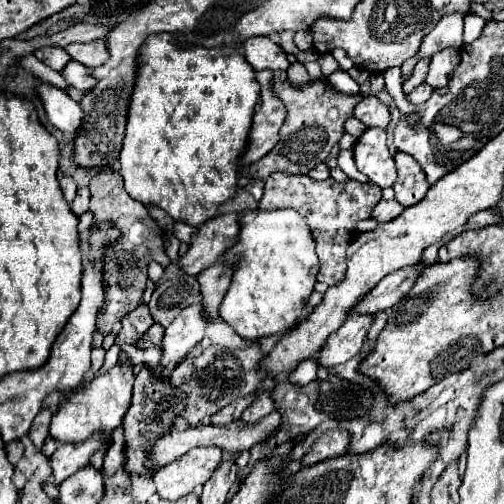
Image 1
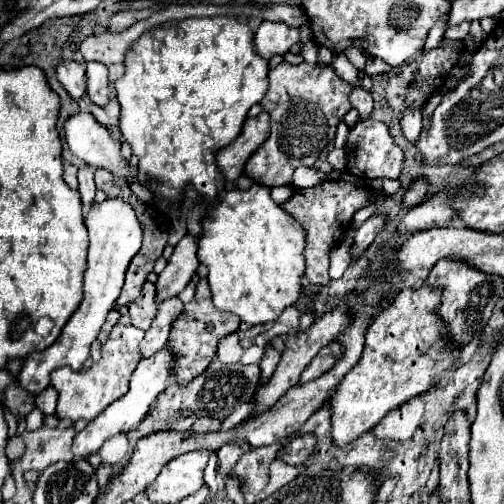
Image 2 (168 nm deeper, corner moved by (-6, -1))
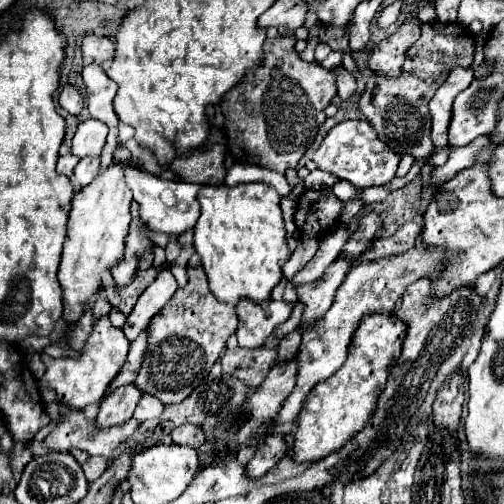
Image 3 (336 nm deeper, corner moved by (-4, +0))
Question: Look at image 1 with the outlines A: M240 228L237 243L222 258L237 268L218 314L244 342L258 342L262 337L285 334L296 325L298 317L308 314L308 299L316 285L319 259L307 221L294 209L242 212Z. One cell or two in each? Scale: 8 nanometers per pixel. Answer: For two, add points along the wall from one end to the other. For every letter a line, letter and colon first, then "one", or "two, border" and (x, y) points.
A: one

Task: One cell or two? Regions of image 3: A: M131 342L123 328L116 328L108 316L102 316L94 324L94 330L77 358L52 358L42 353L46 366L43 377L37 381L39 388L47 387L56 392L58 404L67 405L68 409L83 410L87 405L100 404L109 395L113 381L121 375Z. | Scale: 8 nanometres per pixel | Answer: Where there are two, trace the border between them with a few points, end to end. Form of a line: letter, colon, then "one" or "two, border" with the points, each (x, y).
A: one

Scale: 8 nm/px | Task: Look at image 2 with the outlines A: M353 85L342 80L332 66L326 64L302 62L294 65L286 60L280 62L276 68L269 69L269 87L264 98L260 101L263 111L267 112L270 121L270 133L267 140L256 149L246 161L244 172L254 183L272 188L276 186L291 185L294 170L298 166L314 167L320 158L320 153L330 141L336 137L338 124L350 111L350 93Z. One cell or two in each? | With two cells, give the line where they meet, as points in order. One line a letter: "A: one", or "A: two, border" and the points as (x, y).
A: one

